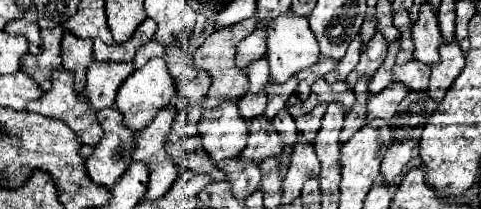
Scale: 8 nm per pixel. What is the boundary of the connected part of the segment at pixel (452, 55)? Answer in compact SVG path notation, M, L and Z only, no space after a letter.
M457 41L443 43L439 53L441 53L441 61L431 67L431 79L429 79L429 89L427 89L429 97L435 101L441 101L445 97L445 93L449 91L449 87L453 85L453 81L465 67L465 57Z

